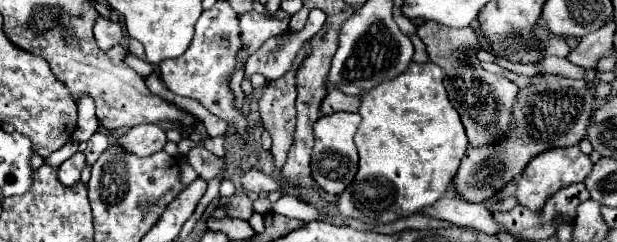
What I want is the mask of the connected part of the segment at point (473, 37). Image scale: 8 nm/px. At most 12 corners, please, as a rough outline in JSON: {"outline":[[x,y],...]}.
{"outline":[[417,28],[471,144],[511,130],[519,88],[479,66],[479,32]]}

